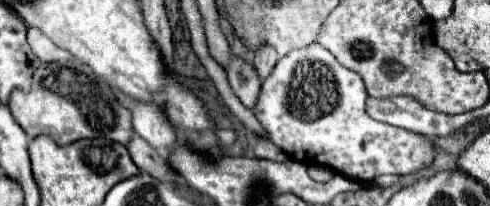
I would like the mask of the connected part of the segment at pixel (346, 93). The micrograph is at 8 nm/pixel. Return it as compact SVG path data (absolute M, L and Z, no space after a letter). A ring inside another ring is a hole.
M313 43L293 49L277 61L271 75L263 79L253 113L271 141L293 161L317 163L359 183L369 183L385 173L409 175L431 167L431 139L371 119L365 113L365 99L363 79L343 67L327 49Z

